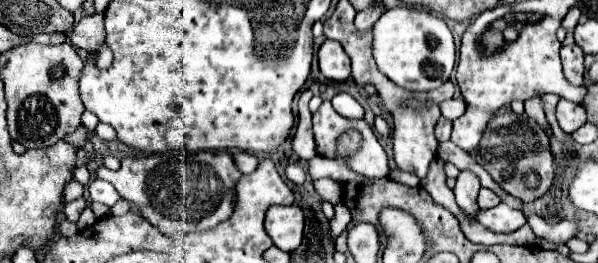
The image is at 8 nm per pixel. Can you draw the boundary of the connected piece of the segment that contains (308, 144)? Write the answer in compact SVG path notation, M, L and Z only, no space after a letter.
M303 90L299 96L299 106L297 106L297 128L295 128L295 136L291 140L293 144L293 152L303 158L303 160L311 160L313 156L317 156L315 150L315 140L313 140L313 130L311 130L311 112L309 112L309 100L311 100L313 92L311 90Z

